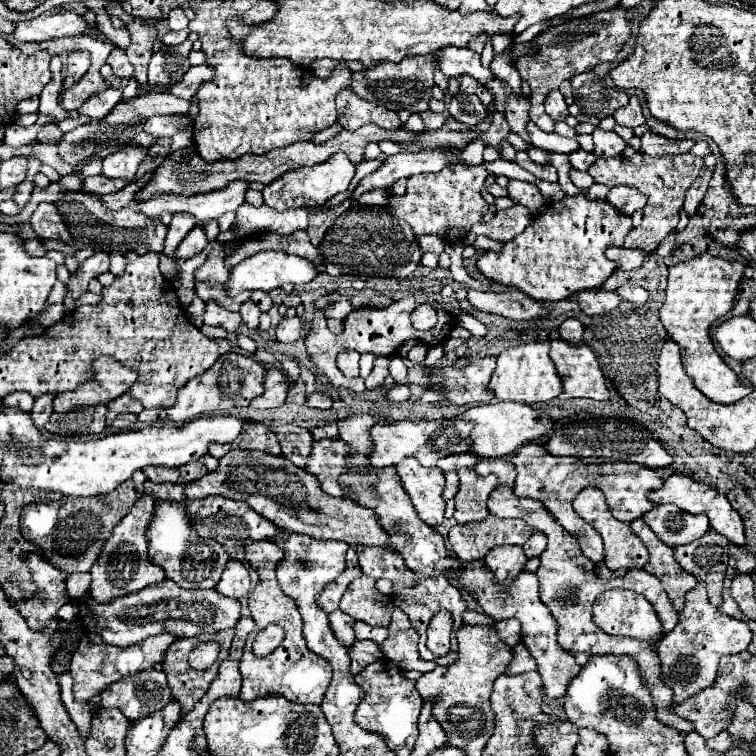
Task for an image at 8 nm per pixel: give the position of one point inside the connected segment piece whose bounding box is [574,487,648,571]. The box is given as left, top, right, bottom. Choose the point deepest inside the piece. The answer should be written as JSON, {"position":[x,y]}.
{"position":[624,550]}

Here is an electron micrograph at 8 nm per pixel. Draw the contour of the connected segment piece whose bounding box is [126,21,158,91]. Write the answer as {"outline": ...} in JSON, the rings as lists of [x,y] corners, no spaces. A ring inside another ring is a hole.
{"outline":[[[140,21],[128,23],[126,29],[132,35],[132,45],[128,47],[128,59],[134,65],[134,77],[138,81],[138,87],[142,91],[150,91],[152,85],[146,79],[146,71],[148,71],[148,62],[152,56],[153,43],[156,41],[156,27],[154,25],[144,25]]]}

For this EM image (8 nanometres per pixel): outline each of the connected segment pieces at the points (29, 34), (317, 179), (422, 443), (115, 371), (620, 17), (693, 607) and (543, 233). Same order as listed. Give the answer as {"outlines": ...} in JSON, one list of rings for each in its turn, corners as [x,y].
{"outlines":[[[[70,11],[70,13],[54,13],[54,15],[36,15],[32,19],[14,21],[12,37],[16,41],[48,41],[56,37],[68,37],[68,35],[100,35],[100,39],[106,39],[98,27],[86,27],[86,21]]],[[[338,151],[330,159],[326,159],[322,163],[316,163],[312,167],[310,165],[298,167],[296,171],[288,171],[280,179],[276,179],[274,183],[266,185],[264,191],[262,191],[264,203],[270,205],[270,207],[276,207],[278,211],[292,209],[292,207],[302,207],[302,205],[322,205],[330,197],[334,197],[336,193],[342,193],[342,191],[348,189],[350,181],[356,175],[356,167],[358,165],[352,163],[344,151]]],[[[434,419],[434,421],[394,421],[394,423],[376,423],[370,429],[372,451],[368,455],[374,467],[390,467],[400,463],[404,457],[416,457],[424,467],[434,467],[440,457],[470,451],[468,447],[468,431],[472,425],[462,419]]],[[[100,357],[92,367],[96,367],[96,379],[82,383],[74,391],[58,395],[54,399],[56,413],[66,413],[84,405],[106,405],[108,401],[126,393],[136,381],[136,371],[116,363],[112,357]]],[[[622,7],[600,11],[594,15],[586,15],[580,19],[564,21],[560,25],[548,27],[544,33],[538,35],[536,55],[524,55],[516,61],[520,77],[530,85],[530,119],[546,133],[554,131],[554,121],[544,111],[544,99],[552,89],[558,89],[564,79],[570,79],[576,73],[588,71],[598,63],[614,61],[620,47],[630,37],[630,25],[626,19],[626,11]]],[[[702,583],[688,591],[684,599],[686,605],[680,613],[676,627],[658,641],[658,659],[662,667],[660,679],[674,691],[674,703],[682,703],[688,697],[710,687],[716,679],[720,657],[746,651],[746,647],[752,641],[752,631],[748,629],[748,625],[728,615],[722,615],[708,601],[706,587]]],[[[584,195],[564,197],[538,215],[524,233],[504,243],[502,251],[484,251],[478,257],[478,269],[490,281],[516,285],[536,301],[560,301],[576,291],[600,287],[616,269],[604,251],[610,245],[622,245],[632,229],[632,219],[616,211],[608,201],[588,201]]]]}

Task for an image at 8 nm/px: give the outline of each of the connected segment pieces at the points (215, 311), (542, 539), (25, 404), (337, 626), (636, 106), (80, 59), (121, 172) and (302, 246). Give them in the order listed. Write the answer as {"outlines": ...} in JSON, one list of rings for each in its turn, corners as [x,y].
{"outlines":[[[[208,301],[206,311],[204,311],[204,323],[224,327],[228,333],[234,333],[234,331],[238,331],[242,319],[240,319],[240,313],[232,313],[232,311],[220,307],[216,301]]],[[[536,531],[530,535],[530,539],[524,543],[522,549],[524,549],[526,557],[538,557],[544,551],[544,547],[546,547],[546,535]]],[[[12,393],[4,397],[4,407],[16,407],[22,411],[30,411],[34,405],[34,397],[28,393]]],[[[336,609],[336,611],[330,613],[330,623],[332,623],[332,631],[336,631],[338,639],[344,645],[352,647],[356,643],[356,637],[354,637],[354,623],[356,623],[356,619],[354,617],[350,617],[350,615],[342,613],[340,609]]],[[[636,95],[630,97],[630,103],[626,107],[620,107],[616,113],[614,113],[614,119],[620,123],[620,125],[626,125],[626,127],[638,127],[642,123],[646,123],[646,117],[642,115],[642,105],[640,105],[640,99]]],[[[74,51],[68,55],[68,65],[66,65],[66,79],[64,79],[64,92],[68,87],[72,87],[74,83],[78,83],[82,79],[82,75],[88,71],[90,67],[90,55],[86,51]]],[[[134,147],[134,149],[126,149],[126,151],[118,151],[110,157],[106,157],[102,161],[102,173],[110,179],[134,179],[136,177],[136,169],[138,163],[144,159],[146,149]]],[[[294,231],[292,235],[278,235],[278,233],[264,233],[264,235],[256,235],[252,239],[248,239],[248,243],[244,243],[244,247],[240,247],[240,251],[236,251],[236,255],[228,257],[228,265],[234,265],[242,259],[246,259],[248,255],[254,255],[258,251],[282,251],[282,253],[292,253],[304,259],[310,259],[316,269],[322,267],[322,259],[318,249],[310,243],[310,237],[306,231]]]]}

